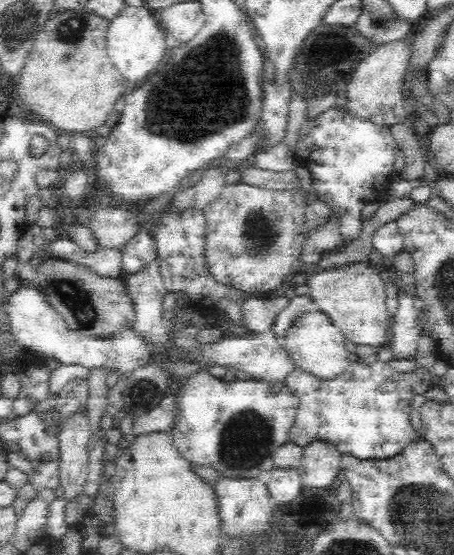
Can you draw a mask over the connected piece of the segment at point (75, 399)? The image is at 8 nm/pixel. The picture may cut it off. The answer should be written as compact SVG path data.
M72 380L57 395L33 402L29 414L39 416L45 435L58 438L71 419L88 414L89 395L83 381Z

